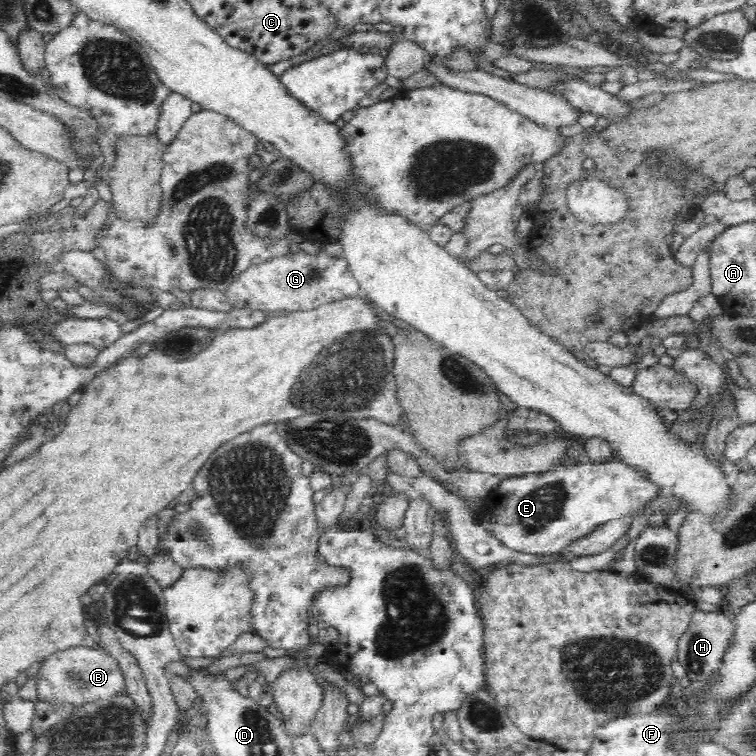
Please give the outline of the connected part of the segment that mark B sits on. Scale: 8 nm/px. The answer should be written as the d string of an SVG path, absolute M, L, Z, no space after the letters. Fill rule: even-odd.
M76 646L56 651L37 672L37 694L42 701L68 701L76 707L88 701L109 699L124 688L124 679L118 661L102 648L100 651Z

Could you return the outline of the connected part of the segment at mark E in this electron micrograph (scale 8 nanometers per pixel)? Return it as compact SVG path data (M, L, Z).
M614 454L614 460L608 462L608 464L592 464L591 462L584 460L580 464L573 466L572 468L568 468L568 469L558 469L558 470L552 470L552 472L542 472L538 474L532 473L532 474L526 474L524 476L512 476L512 477L502 478L502 482L498 484L497 488L492 493L490 493L488 497L484 499L484 506L480 512L480 524L489 532L489 534L493 536L493 538L498 539L505 547L511 548L512 550L515 550L516 552L524 553L524 554L535 554L535 555L562 554L562 552L566 552L566 550L568 550L568 548L570 548L570 546L572 546L572 544L574 544L576 540L580 540L580 538L584 538L584 536L588 536L590 532L596 530L596 527L599 527L601 524L604 524L605 522L608 522L609 520L616 520L617 518L622 518L625 516L632 516L632 515L640 516L640 514L642 514L642 510L645 504L650 499L653 499L654 497L656 497L658 494L660 494L660 490L657 490L657 486L655 486L655 484L652 484L651 482L649 482L649 480L645 478L645 476L641 474L641 472L637 472L637 470L633 470L631 466L628 466L627 464L620 462L617 458L615 458L615 454Z

